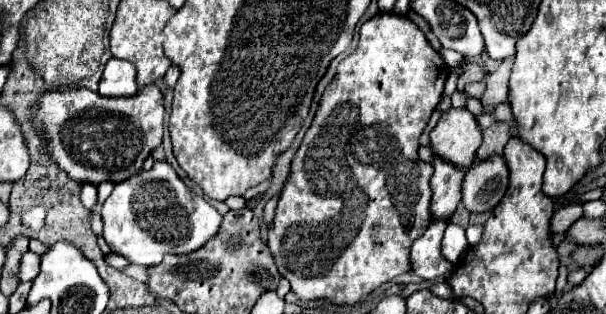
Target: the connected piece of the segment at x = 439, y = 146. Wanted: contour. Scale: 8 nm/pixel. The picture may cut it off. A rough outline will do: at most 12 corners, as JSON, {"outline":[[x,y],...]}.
{"outline":[[465,106],[441,114],[433,152],[471,166],[481,126]]}

